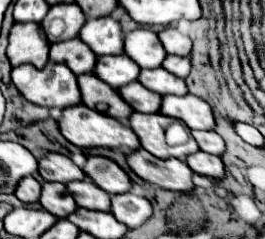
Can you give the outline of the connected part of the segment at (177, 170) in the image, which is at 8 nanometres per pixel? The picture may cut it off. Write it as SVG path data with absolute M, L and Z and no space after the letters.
M140 148L140 150L134 150L132 154L128 154L128 166L142 180L152 182L164 190L190 192L194 188L192 170L182 160L176 160L176 158L160 160Z

